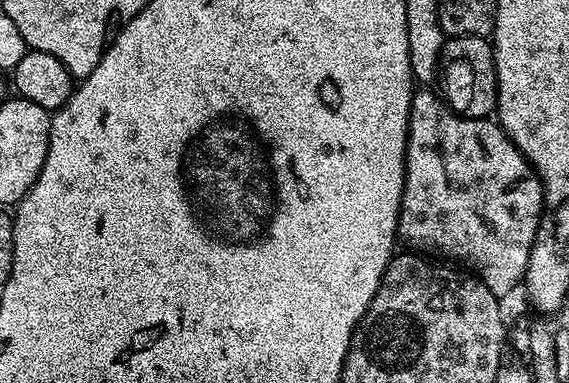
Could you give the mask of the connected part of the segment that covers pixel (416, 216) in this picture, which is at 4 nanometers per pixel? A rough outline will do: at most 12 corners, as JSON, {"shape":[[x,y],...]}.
{"shape":[[412,96],[399,238],[505,297],[544,185],[499,122]]}

